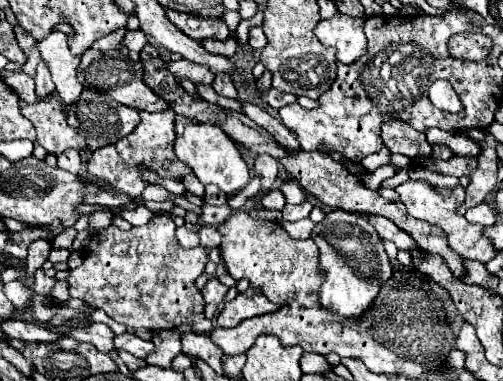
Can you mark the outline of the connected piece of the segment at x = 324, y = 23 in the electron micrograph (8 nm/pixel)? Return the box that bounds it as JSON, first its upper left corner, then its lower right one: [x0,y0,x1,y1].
[315,16,367,64]

